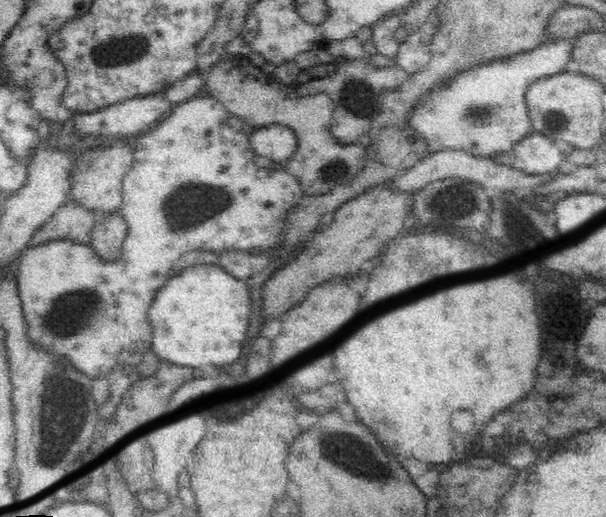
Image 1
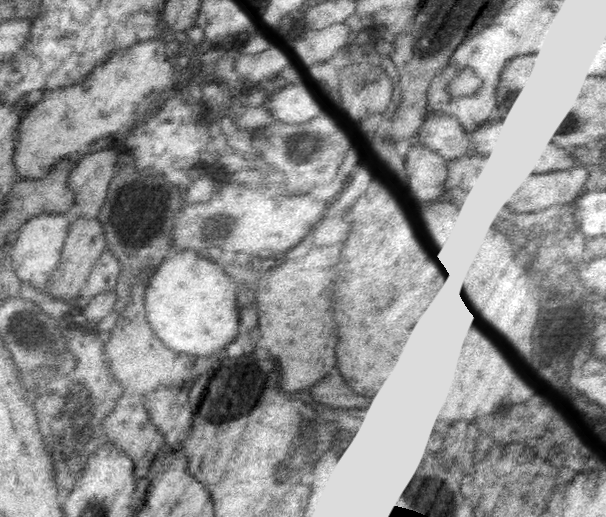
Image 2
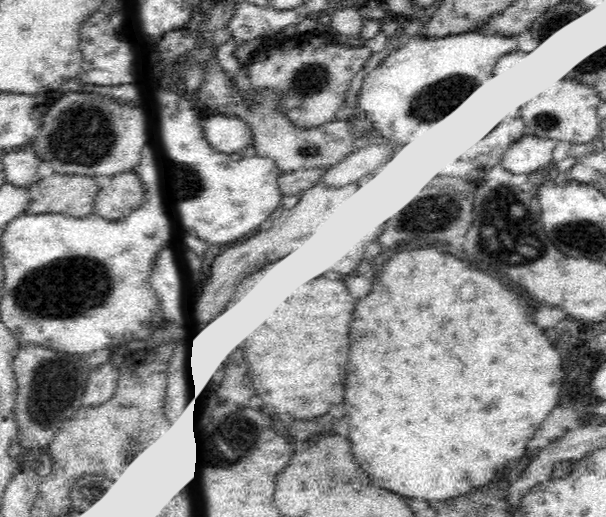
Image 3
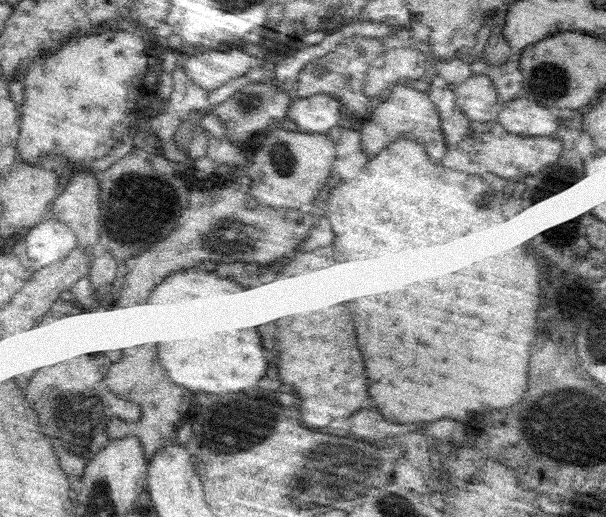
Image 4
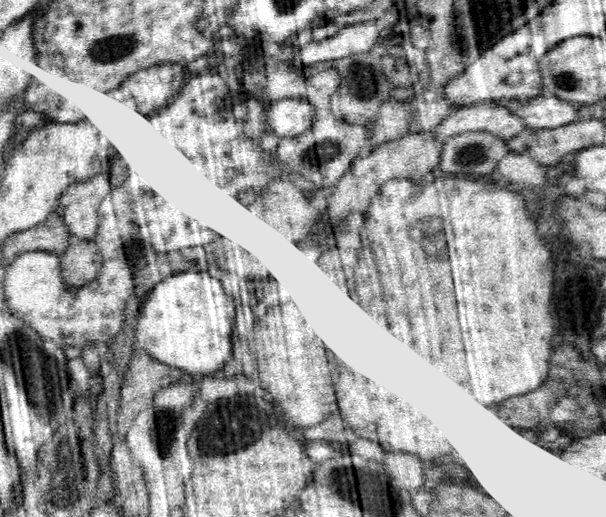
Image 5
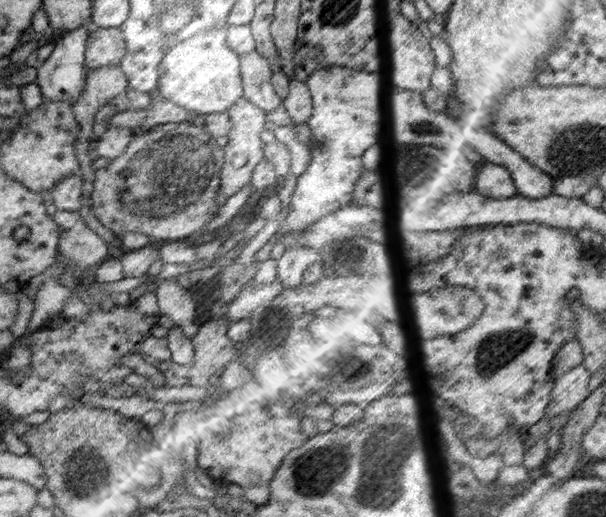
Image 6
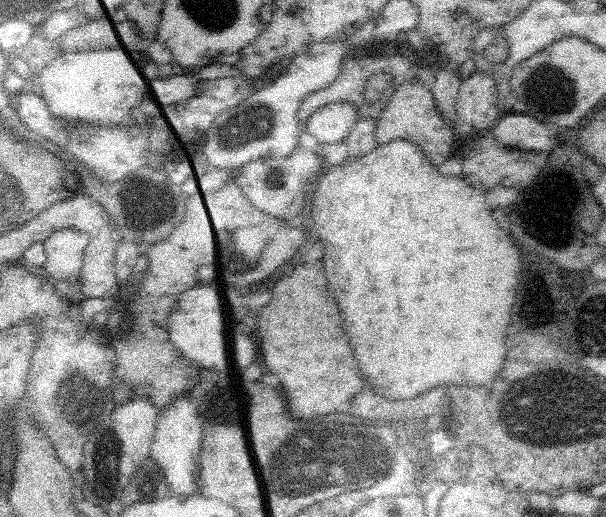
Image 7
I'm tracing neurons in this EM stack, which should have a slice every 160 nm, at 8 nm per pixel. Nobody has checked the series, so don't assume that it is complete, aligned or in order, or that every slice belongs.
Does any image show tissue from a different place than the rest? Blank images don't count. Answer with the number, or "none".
6

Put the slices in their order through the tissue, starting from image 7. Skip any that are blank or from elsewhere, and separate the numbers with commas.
7, 4, 2, 5, 1, 3

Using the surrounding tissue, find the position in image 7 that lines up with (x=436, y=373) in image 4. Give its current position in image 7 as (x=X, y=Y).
(x=421, y=363)

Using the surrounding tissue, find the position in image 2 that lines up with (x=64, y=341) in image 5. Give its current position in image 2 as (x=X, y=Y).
(x=71, y=318)

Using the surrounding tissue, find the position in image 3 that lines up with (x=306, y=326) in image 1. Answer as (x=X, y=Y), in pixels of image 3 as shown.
(x=286, y=318)

